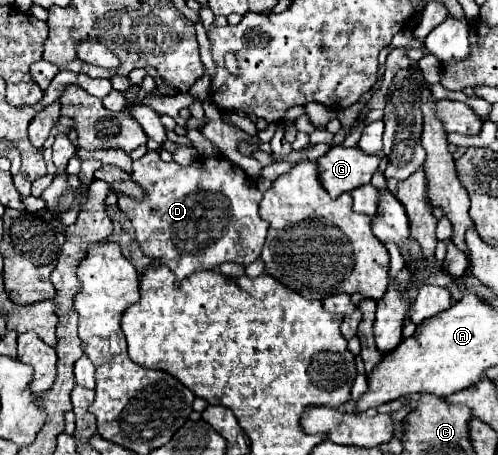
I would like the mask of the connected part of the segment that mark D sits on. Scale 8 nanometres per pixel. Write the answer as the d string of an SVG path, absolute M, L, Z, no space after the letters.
M149 150L143 158L135 160L131 176L133 182L143 186L145 198L135 200L119 194L117 206L131 220L141 250L149 258L157 258L163 266L167 266L177 276L177 280L183 280L193 272L213 270L223 262L237 262L247 266L261 256L269 226L257 212L263 194L257 190L255 182L245 174L243 168L225 156L201 156L189 166L179 166L177 162L161 162L159 152Z

